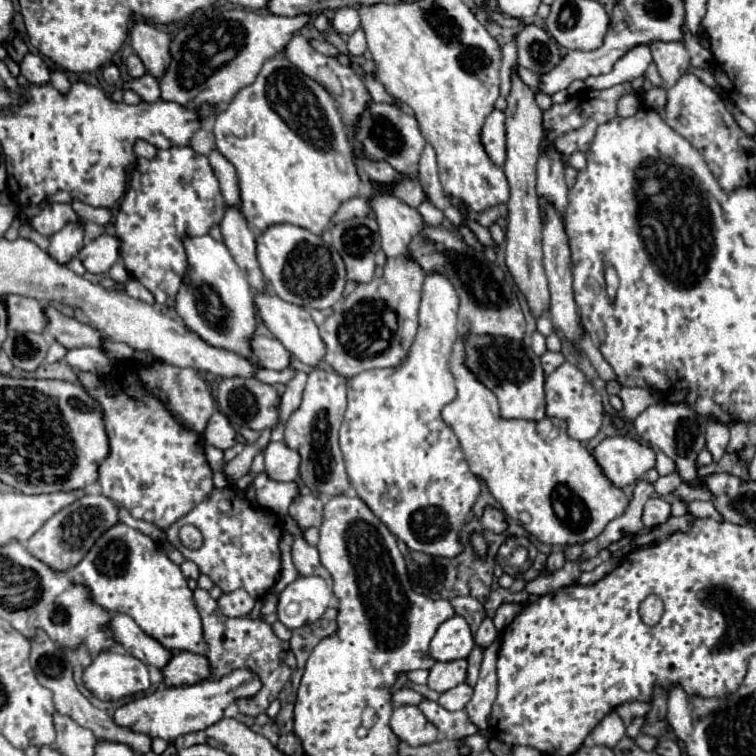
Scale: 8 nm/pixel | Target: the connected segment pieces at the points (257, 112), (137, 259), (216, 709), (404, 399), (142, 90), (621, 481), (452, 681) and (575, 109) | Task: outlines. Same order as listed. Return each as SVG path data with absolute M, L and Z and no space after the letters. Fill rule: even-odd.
M286 57L264 63L256 81L226 105L214 123L216 149L236 167L240 187L240 209L246 221L266 231L278 223L292 223L320 235L336 209L360 191L360 177L352 163L352 145L332 95L314 79L304 75Z
M172 147L158 149L156 159L138 159L138 167L132 175L130 189L126 191L122 205L118 209L114 229L122 239L122 261L132 271L134 279L138 279L156 299L156 305L174 305L176 291L180 287L180 279L184 277L186 255L180 243L180 235L206 235L208 229L220 223L220 215L224 215L224 199L220 195L218 181L212 173L206 155L196 153L192 147Z
M236 669L220 679L204 679L194 685L160 685L152 695L144 695L136 701L126 703L116 709L116 723L124 723L124 727L132 727L134 731L162 737L166 741L174 741L188 733L204 731L206 727L218 723L224 717L224 711L230 703L238 699L250 699L262 689L260 677L252 669Z
M425 273L420 295L420 329L410 355L398 369L372 369L348 379L348 409L340 427L340 449L344 453L348 479L356 495L372 513L410 549L430 555L456 557L462 551L458 531L480 493L478 477L468 469L456 435L442 421L440 409L456 397L448 355L458 337L458 295L442 273Z
M150 73L142 75L140 79L133 79L126 82L122 88L116 90L111 98L116 102L122 102L123 93L126 90L136 91L144 101L148 103L154 103L160 99L160 89L158 89L158 79Z
M624 435L604 439L592 453L616 487L626 487L656 467L654 449Z
M458 659L458 661L448 661L448 663L436 663L430 669L430 677L428 677L428 687L444 693L460 683L466 681L466 661Z
M622 83L604 91L582 89L580 93L572 95L566 103L552 105L548 111L544 111L544 129L550 129L550 131L546 131L546 139L542 141L542 147L548 143L554 143L554 147L562 155L572 155L574 151L588 151L594 139L596 127L616 117L616 101L620 95L626 95L626 93L632 93L630 83Z

